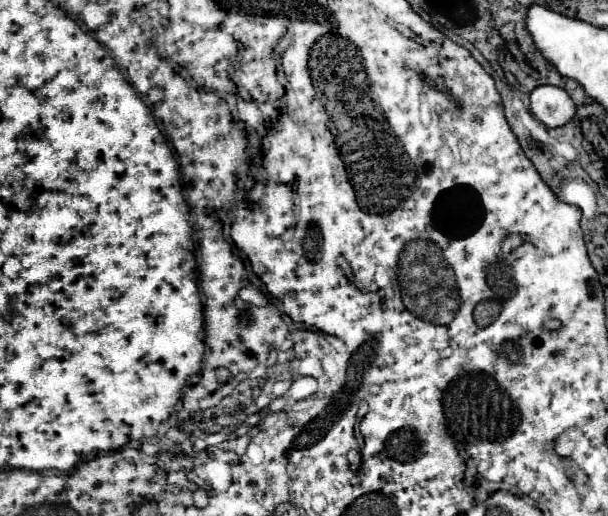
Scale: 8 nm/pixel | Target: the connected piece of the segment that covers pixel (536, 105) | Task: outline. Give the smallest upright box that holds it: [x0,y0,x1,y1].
[531,85,575,127]

